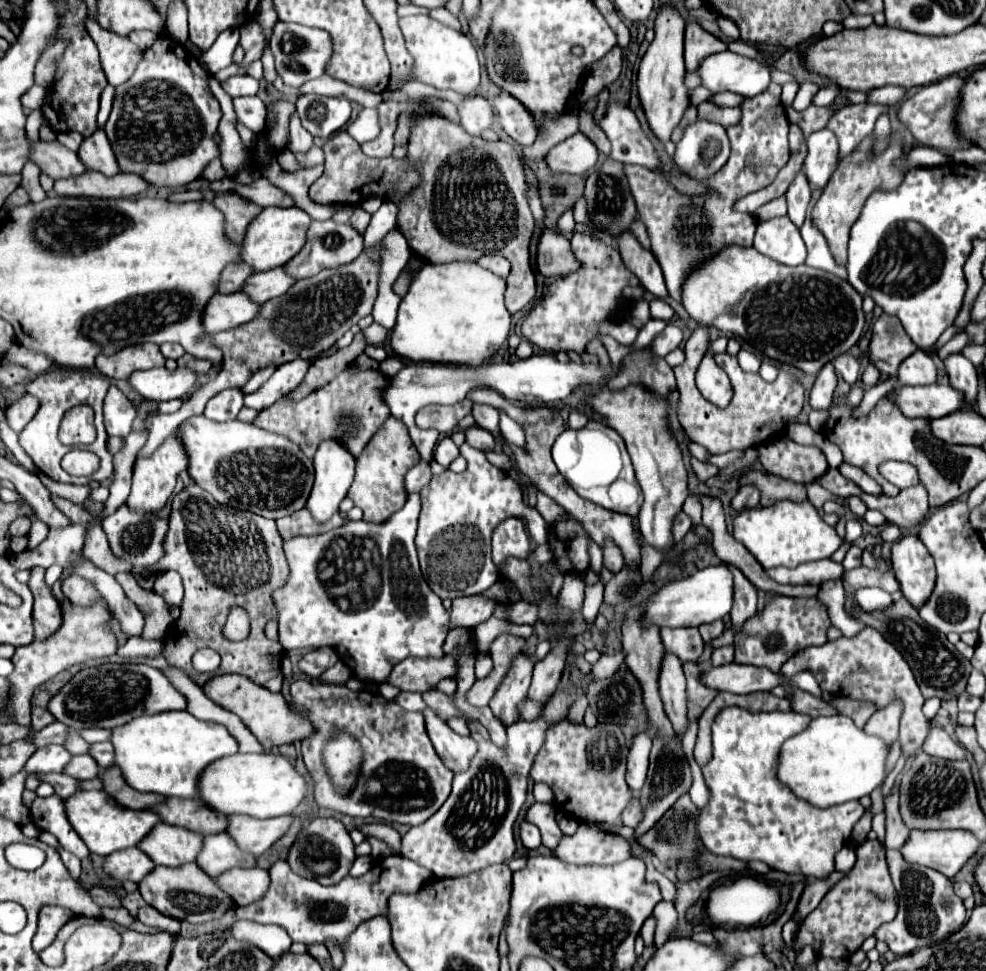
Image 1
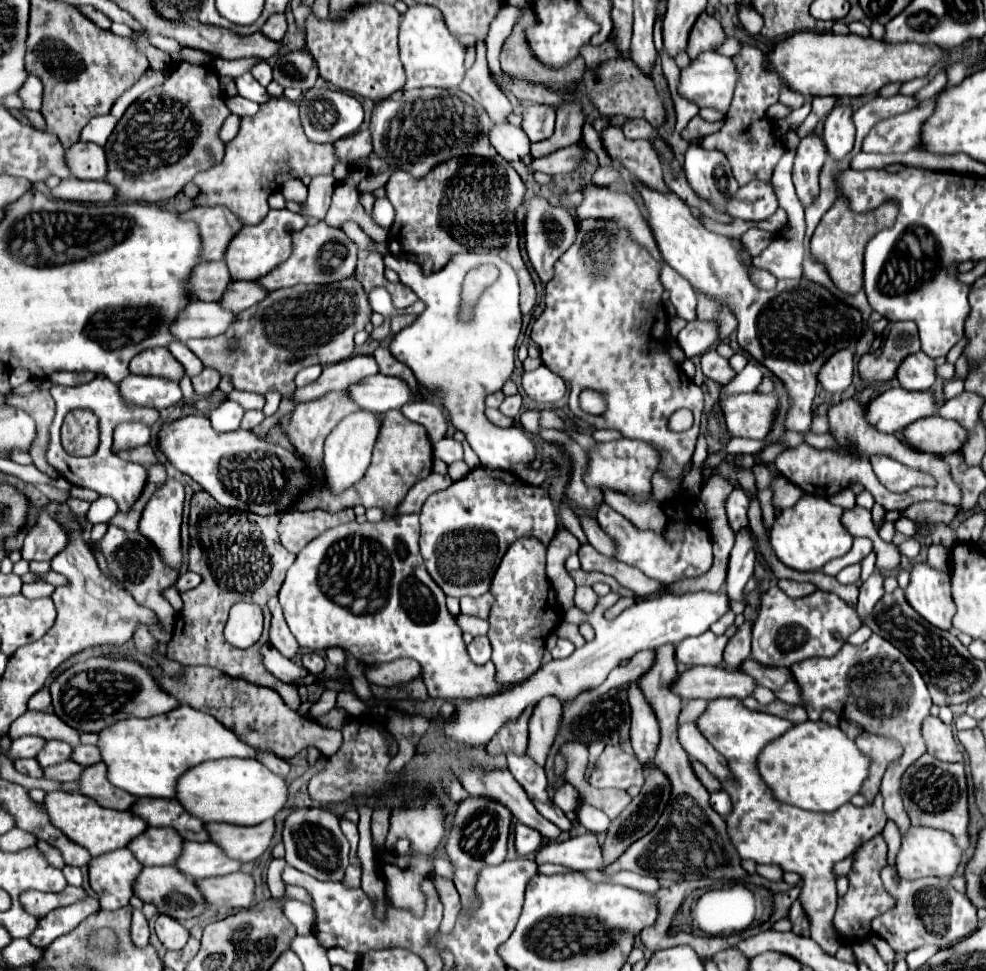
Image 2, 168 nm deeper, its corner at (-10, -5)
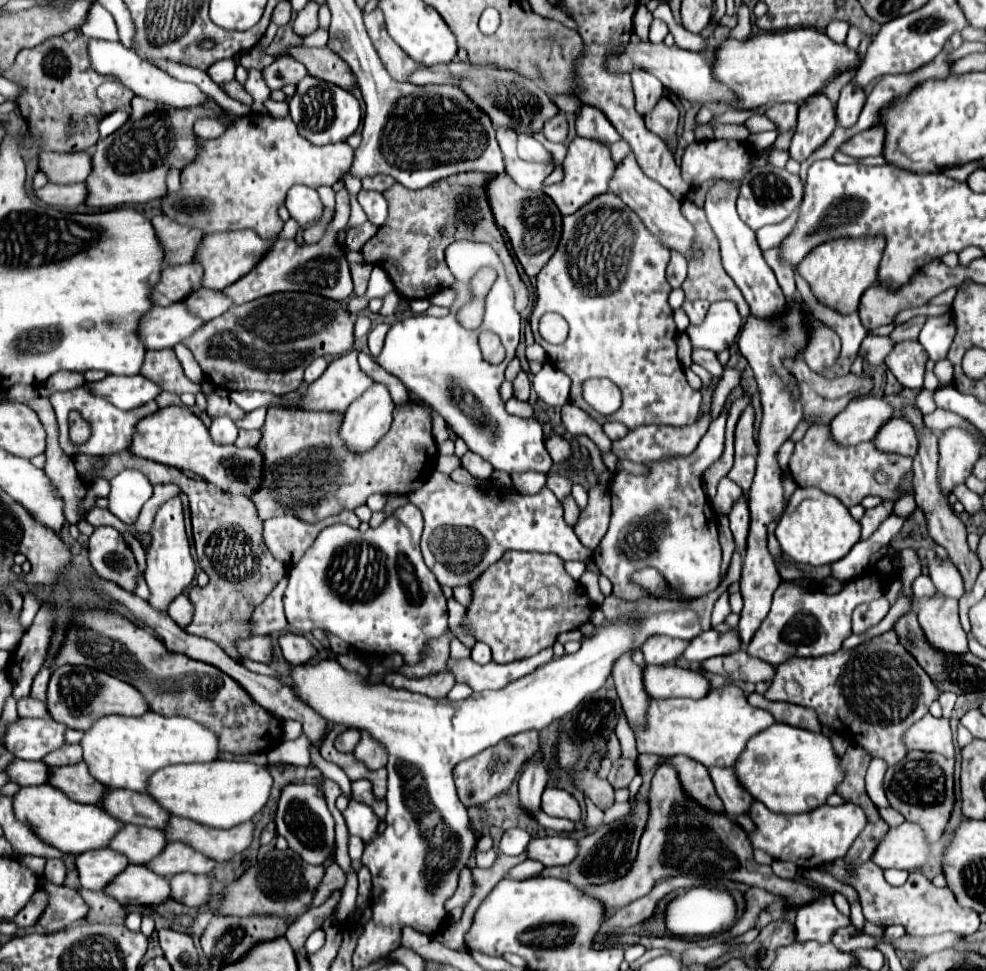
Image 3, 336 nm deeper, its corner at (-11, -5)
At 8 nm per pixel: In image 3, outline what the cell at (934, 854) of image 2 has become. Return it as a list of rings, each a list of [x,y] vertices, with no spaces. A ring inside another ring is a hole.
[[[913,822],[891,828],[871,860],[883,870],[897,868],[909,872],[921,868],[929,860],[929,842],[925,832]]]

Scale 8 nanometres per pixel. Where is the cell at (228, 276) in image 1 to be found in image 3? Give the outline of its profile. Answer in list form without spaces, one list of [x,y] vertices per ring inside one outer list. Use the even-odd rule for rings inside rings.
[[[197,262],[173,266],[173,268],[167,266],[161,276],[161,282],[155,288],[157,294],[153,292],[153,300],[159,306],[169,306],[169,304],[181,302],[193,290],[203,288],[201,278],[203,278],[203,270],[201,270],[201,264],[197,264]]]

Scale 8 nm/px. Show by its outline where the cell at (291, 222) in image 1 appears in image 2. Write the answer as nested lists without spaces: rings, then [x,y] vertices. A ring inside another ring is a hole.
[[[270,210],[268,216],[256,226],[242,226],[240,234],[236,234],[224,254],[224,262],[230,270],[232,280],[258,280],[260,276],[274,270],[280,262],[284,262],[292,250],[292,232],[306,226],[306,222],[290,210]]]

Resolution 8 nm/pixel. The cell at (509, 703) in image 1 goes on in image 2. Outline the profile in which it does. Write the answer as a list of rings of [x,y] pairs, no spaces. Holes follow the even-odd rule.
[[[522,714],[516,722],[504,726],[504,730],[500,730],[500,734],[496,734],[496,738],[486,746],[486,752],[492,756],[508,752],[524,754],[528,746],[528,718],[530,714]]]

